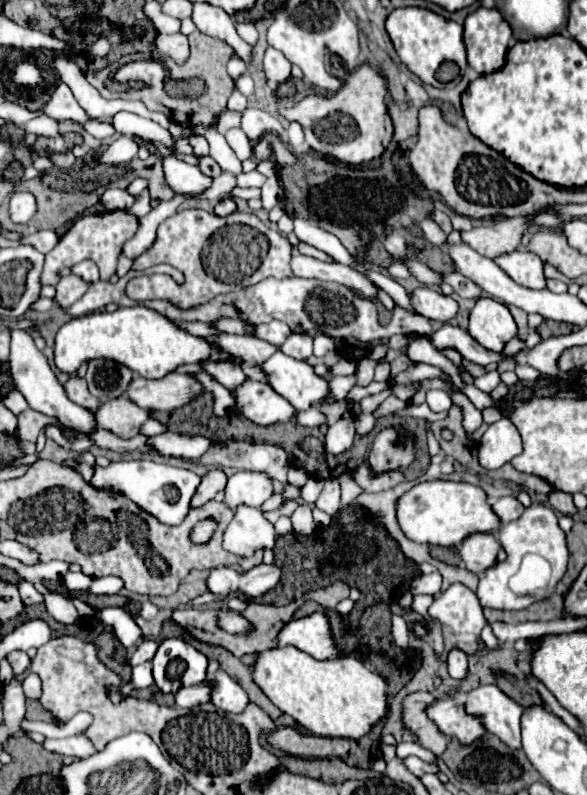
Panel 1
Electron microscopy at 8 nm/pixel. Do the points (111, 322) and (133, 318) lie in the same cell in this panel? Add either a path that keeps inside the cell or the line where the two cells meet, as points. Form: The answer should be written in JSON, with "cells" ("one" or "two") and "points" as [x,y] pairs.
{"cells":"one","points":[[127,316]]}

